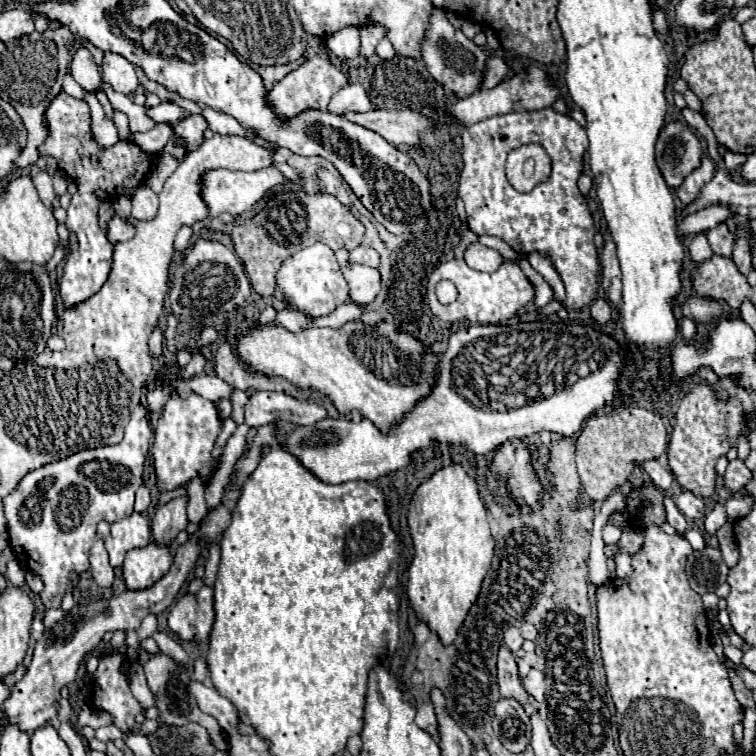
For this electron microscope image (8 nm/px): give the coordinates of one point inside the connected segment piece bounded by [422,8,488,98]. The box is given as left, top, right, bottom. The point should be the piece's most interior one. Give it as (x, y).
(455, 61)

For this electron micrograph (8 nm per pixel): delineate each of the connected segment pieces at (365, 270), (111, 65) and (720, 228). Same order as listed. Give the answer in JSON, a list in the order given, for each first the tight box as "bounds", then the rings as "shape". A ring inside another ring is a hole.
[{"bounds":[336,248,380,306],"shape":[[[344,248],[336,250],[336,260],[350,286],[352,302],[356,302],[360,306],[372,304],[380,292],[380,272],[376,268],[368,268],[368,266],[360,266],[360,264],[354,264],[354,266],[348,264],[348,250],[344,250]]]},{"bounds":[102,52,138,96],"shape":[[[114,52],[104,54],[102,78],[106,82],[110,82],[116,92],[122,92],[126,96],[134,94],[136,88],[138,88],[138,78],[136,78],[134,64],[128,62],[124,56],[114,54]]]},{"bounds":[708,224,734,258],"shape":[[[718,224],[716,228],[708,230],[708,242],[714,250],[714,254],[724,256],[724,258],[732,258],[732,248],[734,248],[734,236],[730,234],[726,224]]]}]

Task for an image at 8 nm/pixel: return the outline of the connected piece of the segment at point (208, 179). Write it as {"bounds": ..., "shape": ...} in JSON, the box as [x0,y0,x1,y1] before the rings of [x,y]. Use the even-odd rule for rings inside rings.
{"bounds":[204,164,290,218],"shape":[[[270,164],[268,168],[262,168],[262,170],[254,170],[254,172],[212,170],[212,172],[208,172],[208,176],[204,176],[204,200],[208,204],[212,218],[222,212],[244,214],[244,212],[250,212],[266,196],[266,192],[270,192],[274,186],[282,186],[286,182],[290,182],[290,180],[274,164]]]}

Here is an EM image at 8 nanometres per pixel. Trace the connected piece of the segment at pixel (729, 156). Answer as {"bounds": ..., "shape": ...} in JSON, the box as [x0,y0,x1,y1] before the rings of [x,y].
{"bounds":[723,152,746,172],"shape":[[[726,152],[723,156],[724,164],[726,164],[726,168],[728,168],[728,172],[734,172],[736,170],[736,166],[738,164],[742,164],[746,160],[746,156],[744,154],[734,154],[734,152]]]}

